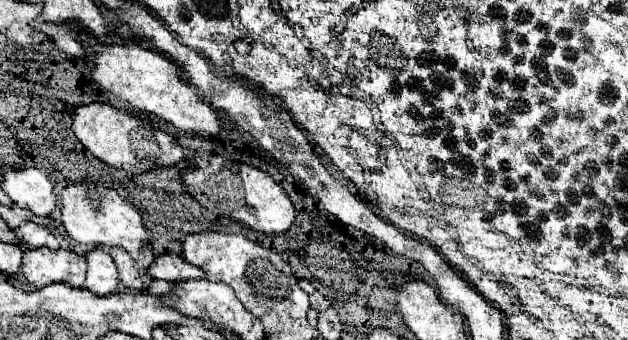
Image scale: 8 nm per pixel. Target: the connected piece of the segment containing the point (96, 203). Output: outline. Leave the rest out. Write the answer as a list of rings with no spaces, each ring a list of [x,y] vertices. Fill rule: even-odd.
[[[75,183],[61,191],[61,221],[71,239],[81,245],[93,245],[103,249],[121,247],[137,259],[143,245],[149,245],[149,231],[143,223],[141,211],[121,197],[115,189],[99,189],[95,185]]]

